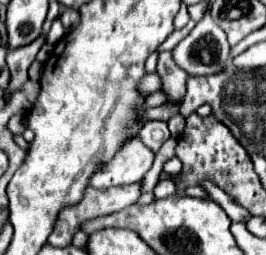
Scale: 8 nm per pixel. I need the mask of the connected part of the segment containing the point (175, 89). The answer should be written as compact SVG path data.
M160 53L158 55L156 73L162 79L160 91L166 95L166 101L168 103L180 103L184 99L184 95L186 95L188 73L184 73L180 67L176 67L170 53Z

